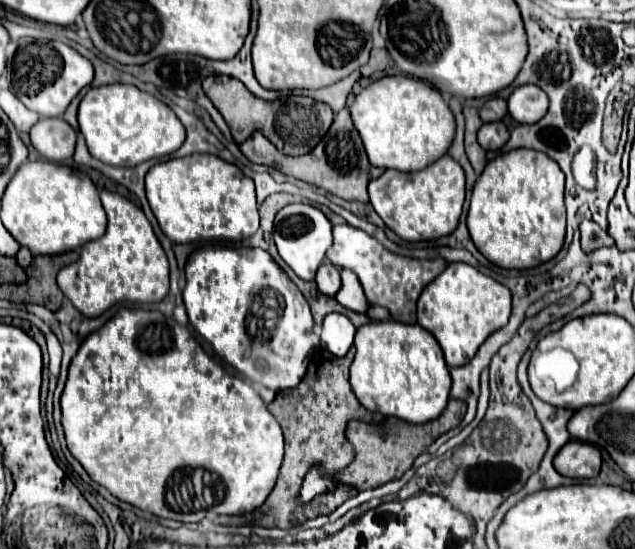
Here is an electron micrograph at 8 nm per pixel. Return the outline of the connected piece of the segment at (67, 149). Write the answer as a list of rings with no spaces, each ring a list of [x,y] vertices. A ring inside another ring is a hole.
[[[41,118],[29,134],[31,144],[43,158],[63,162],[73,156],[75,130],[63,118]]]

